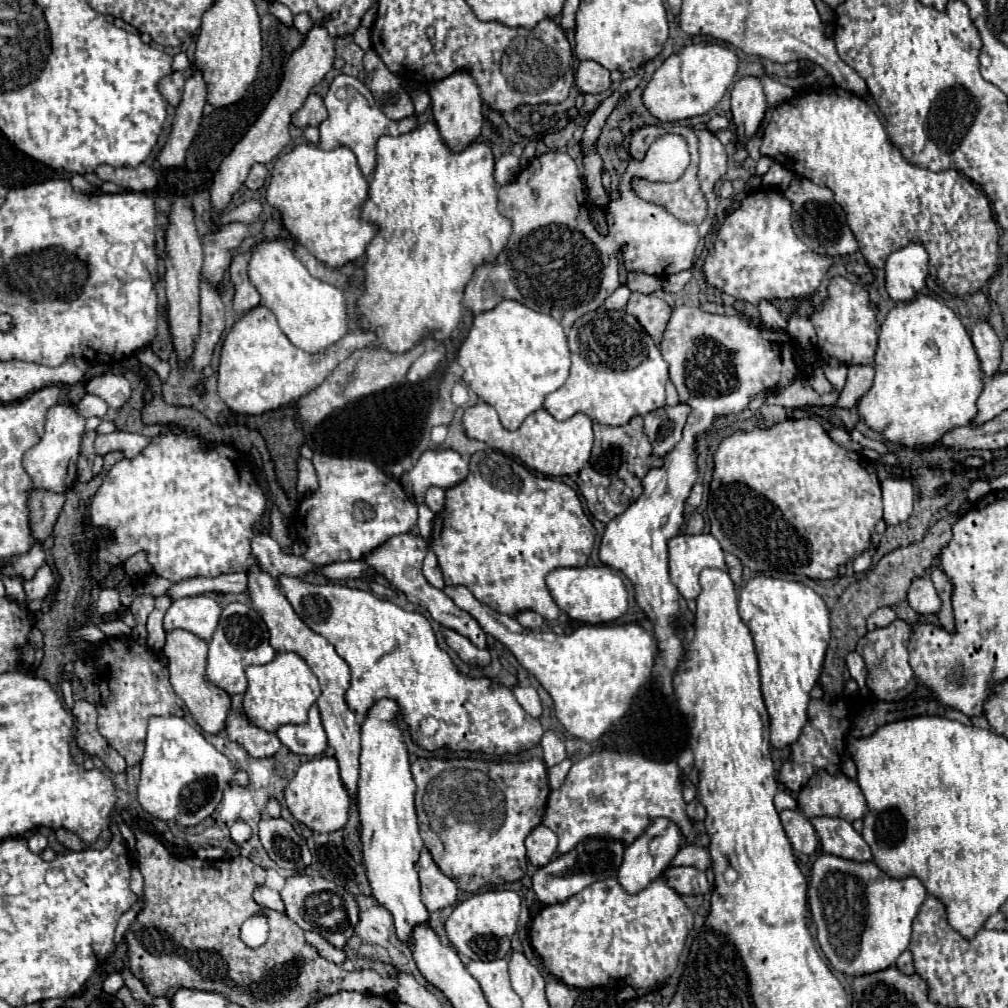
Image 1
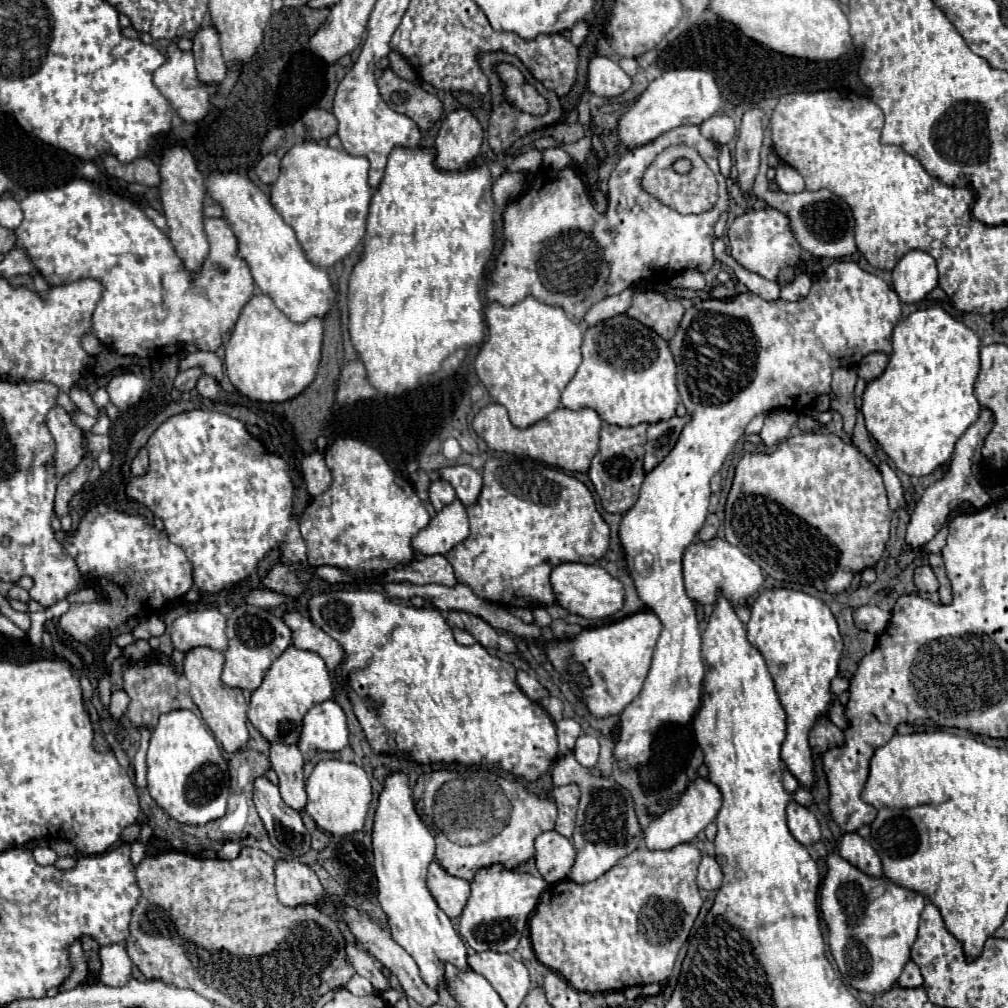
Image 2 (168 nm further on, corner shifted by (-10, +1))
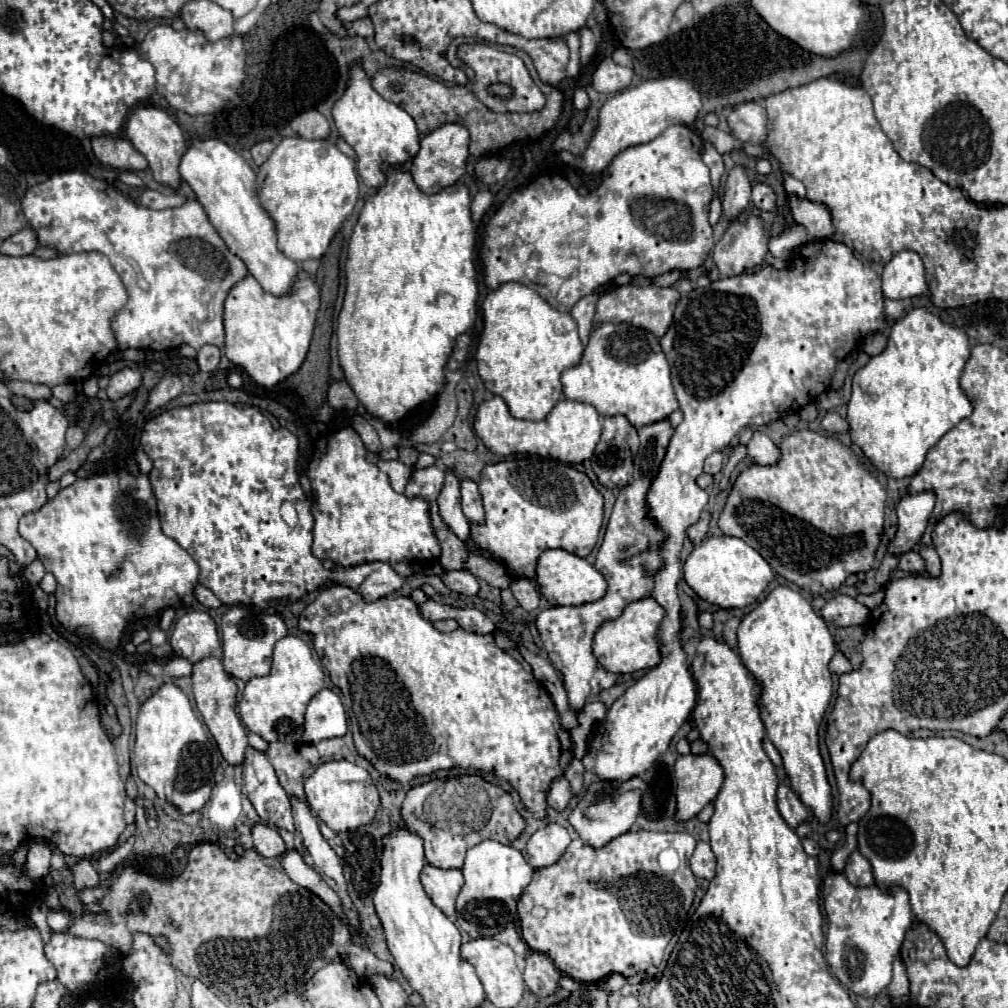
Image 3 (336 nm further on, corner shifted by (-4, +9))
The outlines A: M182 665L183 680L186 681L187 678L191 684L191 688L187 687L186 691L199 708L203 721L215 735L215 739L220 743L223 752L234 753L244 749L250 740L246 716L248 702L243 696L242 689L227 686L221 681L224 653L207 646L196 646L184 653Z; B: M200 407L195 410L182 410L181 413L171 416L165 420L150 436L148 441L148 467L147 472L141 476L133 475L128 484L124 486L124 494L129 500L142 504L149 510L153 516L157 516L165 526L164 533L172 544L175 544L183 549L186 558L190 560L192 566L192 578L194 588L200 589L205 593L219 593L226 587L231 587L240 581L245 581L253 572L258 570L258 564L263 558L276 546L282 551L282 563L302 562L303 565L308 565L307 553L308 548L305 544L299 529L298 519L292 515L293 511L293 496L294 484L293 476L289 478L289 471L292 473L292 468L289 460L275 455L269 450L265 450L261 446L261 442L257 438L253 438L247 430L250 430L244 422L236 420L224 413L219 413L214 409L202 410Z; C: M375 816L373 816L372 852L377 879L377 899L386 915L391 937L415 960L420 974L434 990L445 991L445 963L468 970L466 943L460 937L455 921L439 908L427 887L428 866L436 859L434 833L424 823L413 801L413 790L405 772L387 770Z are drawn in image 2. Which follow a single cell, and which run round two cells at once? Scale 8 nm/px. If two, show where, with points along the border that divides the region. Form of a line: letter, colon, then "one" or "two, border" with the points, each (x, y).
A: one
B: one
C: one

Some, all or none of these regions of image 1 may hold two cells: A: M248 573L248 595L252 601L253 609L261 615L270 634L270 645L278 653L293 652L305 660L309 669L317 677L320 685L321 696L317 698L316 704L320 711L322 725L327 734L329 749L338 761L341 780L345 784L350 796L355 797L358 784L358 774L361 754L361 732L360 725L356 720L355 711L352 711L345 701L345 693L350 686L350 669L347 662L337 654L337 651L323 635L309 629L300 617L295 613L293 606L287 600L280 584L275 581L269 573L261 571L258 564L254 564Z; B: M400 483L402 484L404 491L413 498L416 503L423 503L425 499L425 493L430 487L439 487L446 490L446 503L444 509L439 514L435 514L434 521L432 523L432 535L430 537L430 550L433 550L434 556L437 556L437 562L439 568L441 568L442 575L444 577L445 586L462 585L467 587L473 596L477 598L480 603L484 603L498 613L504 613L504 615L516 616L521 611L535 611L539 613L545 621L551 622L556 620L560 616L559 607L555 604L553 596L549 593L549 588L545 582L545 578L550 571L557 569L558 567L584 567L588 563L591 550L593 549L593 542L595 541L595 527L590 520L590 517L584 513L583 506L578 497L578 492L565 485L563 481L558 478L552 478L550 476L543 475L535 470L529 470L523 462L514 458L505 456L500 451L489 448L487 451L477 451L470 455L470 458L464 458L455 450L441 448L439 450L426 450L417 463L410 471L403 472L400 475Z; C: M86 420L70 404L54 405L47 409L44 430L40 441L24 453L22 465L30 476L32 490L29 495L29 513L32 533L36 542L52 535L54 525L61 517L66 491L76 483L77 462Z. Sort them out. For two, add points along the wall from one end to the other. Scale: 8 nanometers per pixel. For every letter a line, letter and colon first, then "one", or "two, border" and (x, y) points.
A: one
B: two, border (468, 459), (468, 473), (464, 479), (446, 490)
C: two, border (32, 489), (44, 488), (65, 493)

